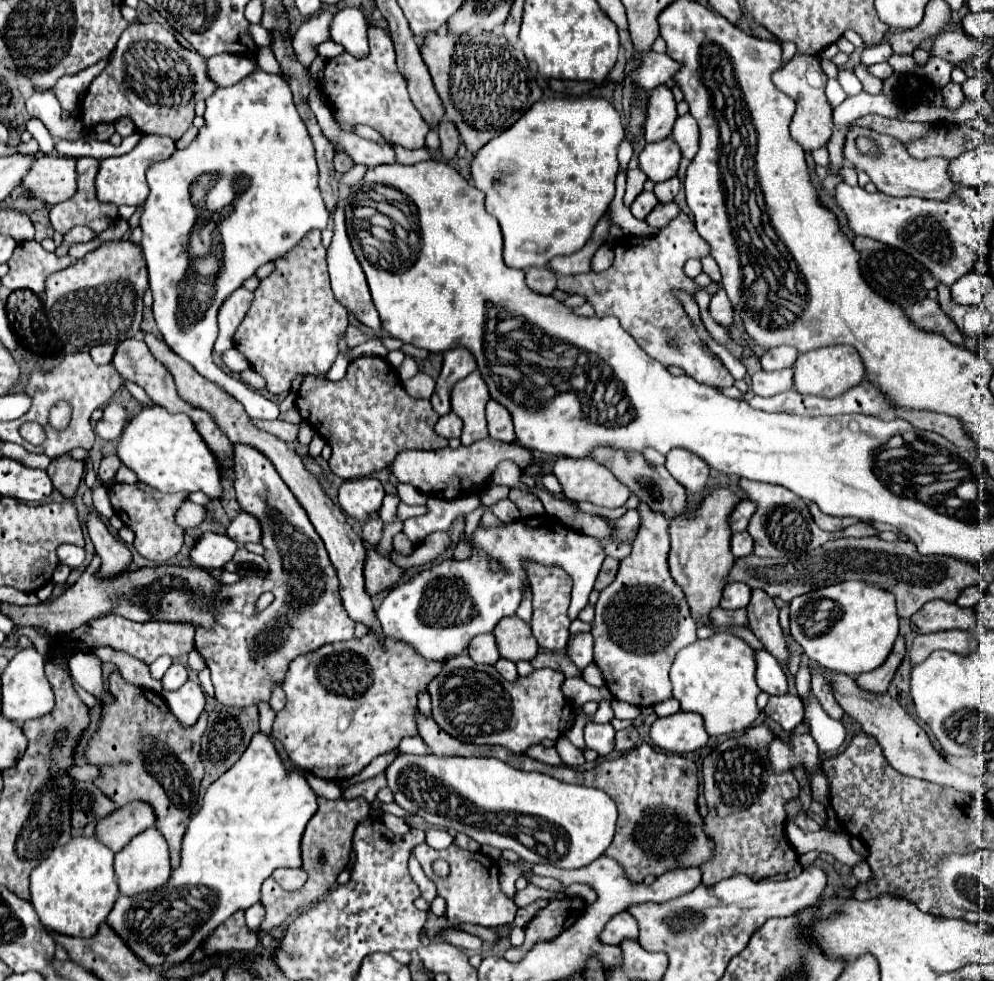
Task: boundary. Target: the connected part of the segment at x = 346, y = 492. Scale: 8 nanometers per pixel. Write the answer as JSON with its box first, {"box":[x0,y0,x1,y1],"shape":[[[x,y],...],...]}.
{"box":[338,477,384,519],"shape":[[[374,477],[350,479],[344,481],[338,489],[338,503],[344,513],[354,519],[368,519],[370,513],[376,513],[384,499],[384,487]]]}

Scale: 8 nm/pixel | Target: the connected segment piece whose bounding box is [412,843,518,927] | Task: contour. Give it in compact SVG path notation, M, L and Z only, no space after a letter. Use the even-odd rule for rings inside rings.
M416 845L412 849L412 855L420 861L424 873L436 883L438 887L438 895L446 899L448 909L446 909L446 917L452 925L460 925L460 923L472 923L472 925L482 925L482 927L500 927L500 925L510 925L514 923L514 915L518 911L516 903L502 893L500 885L498 885L498 863L490 861L486 855L474 855L470 851L464 851L456 845L450 845L446 851L436 851L428 845ZM436 859L444 859L450 865L450 873L448 877L436 877L432 871L432 863Z

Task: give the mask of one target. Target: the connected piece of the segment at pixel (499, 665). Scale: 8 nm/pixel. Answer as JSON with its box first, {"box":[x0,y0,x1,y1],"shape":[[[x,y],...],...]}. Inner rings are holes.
{"box":[494,657,518,681],"shape":[[[500,657],[494,667],[498,669],[498,673],[500,673],[506,681],[514,681],[514,679],[518,677],[518,673],[516,673],[516,663],[512,663],[512,661],[504,659],[504,657]]]}

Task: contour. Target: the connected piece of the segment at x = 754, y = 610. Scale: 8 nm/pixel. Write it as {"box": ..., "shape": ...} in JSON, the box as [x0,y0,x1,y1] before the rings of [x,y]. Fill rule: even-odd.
{"box":[746,591,786,663],"shape":[[[752,591],[752,599],[746,609],[754,635],[766,645],[766,651],[770,651],[780,663],[786,663],[786,643],[778,623],[778,607],[774,605],[772,597],[768,597],[764,591]]]}

